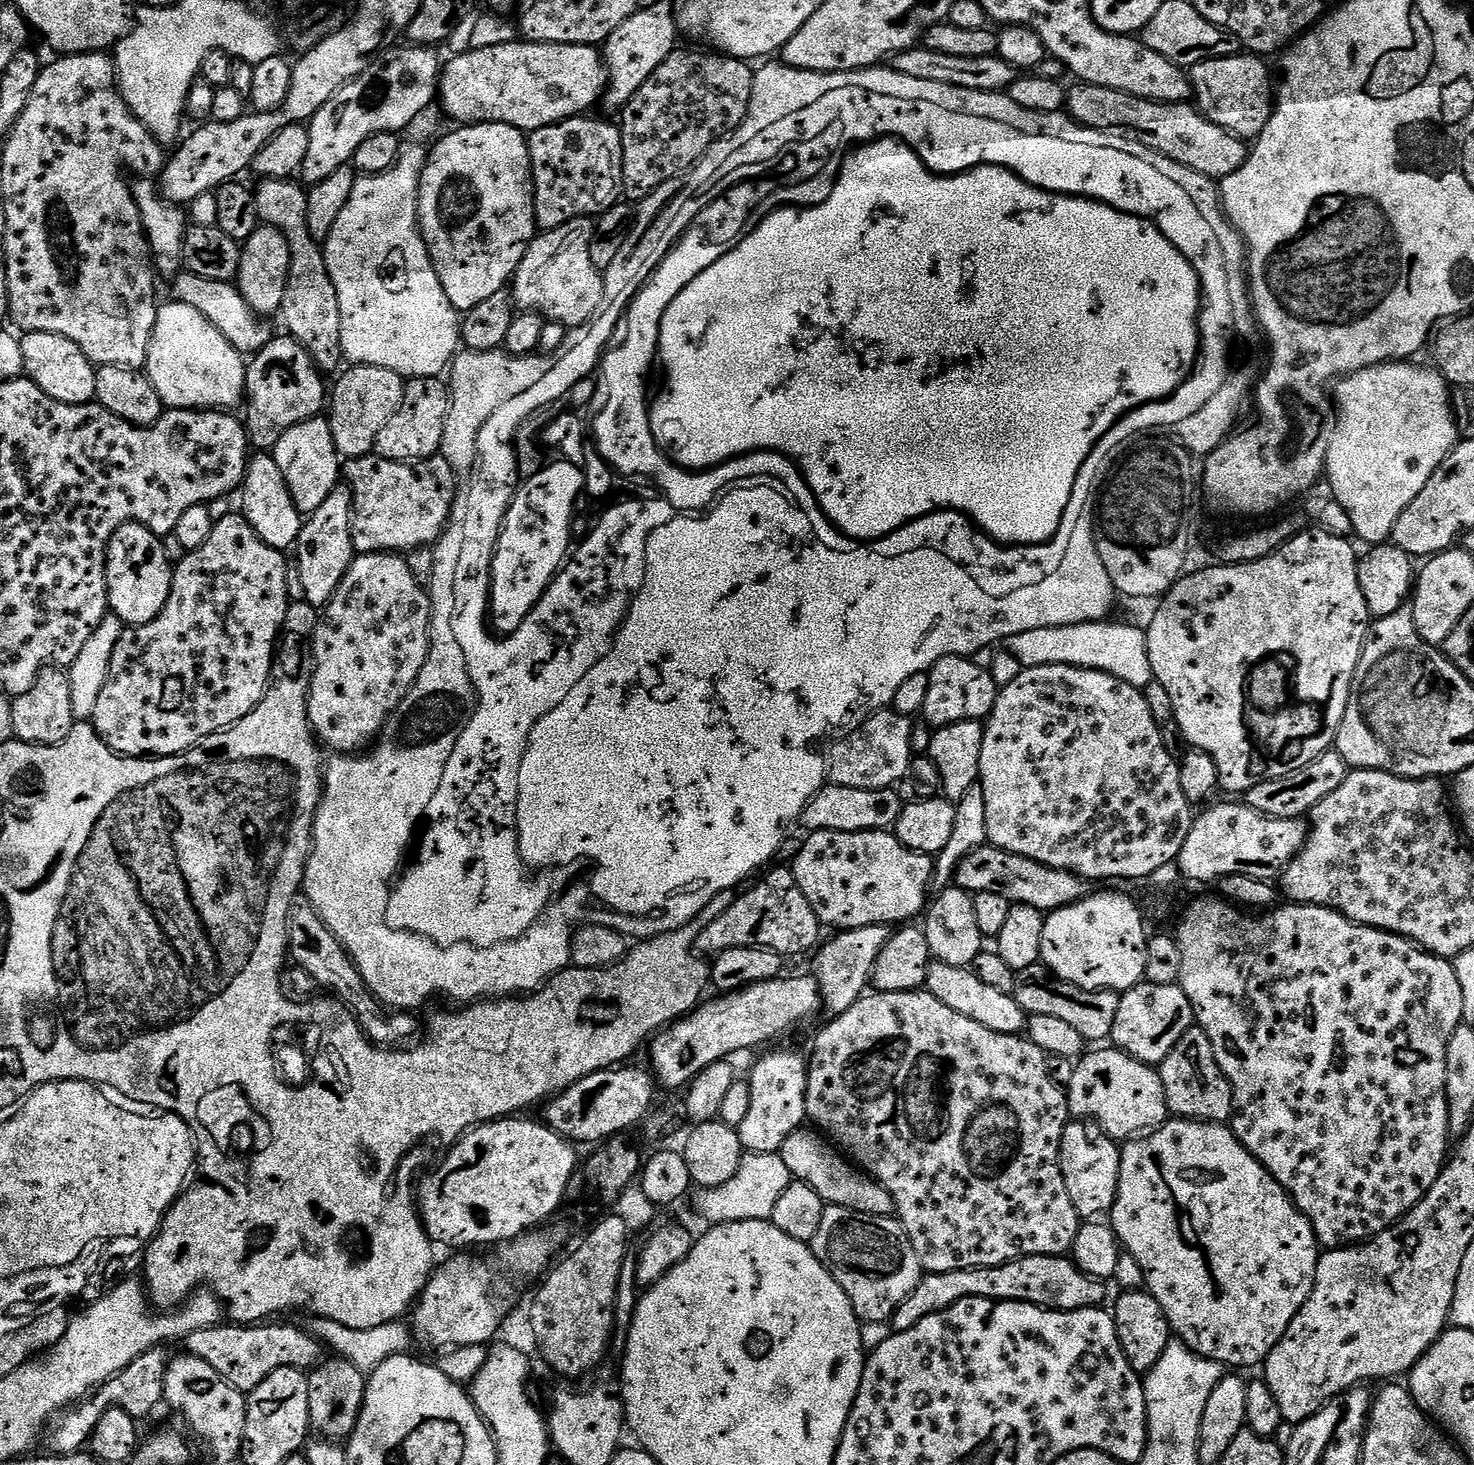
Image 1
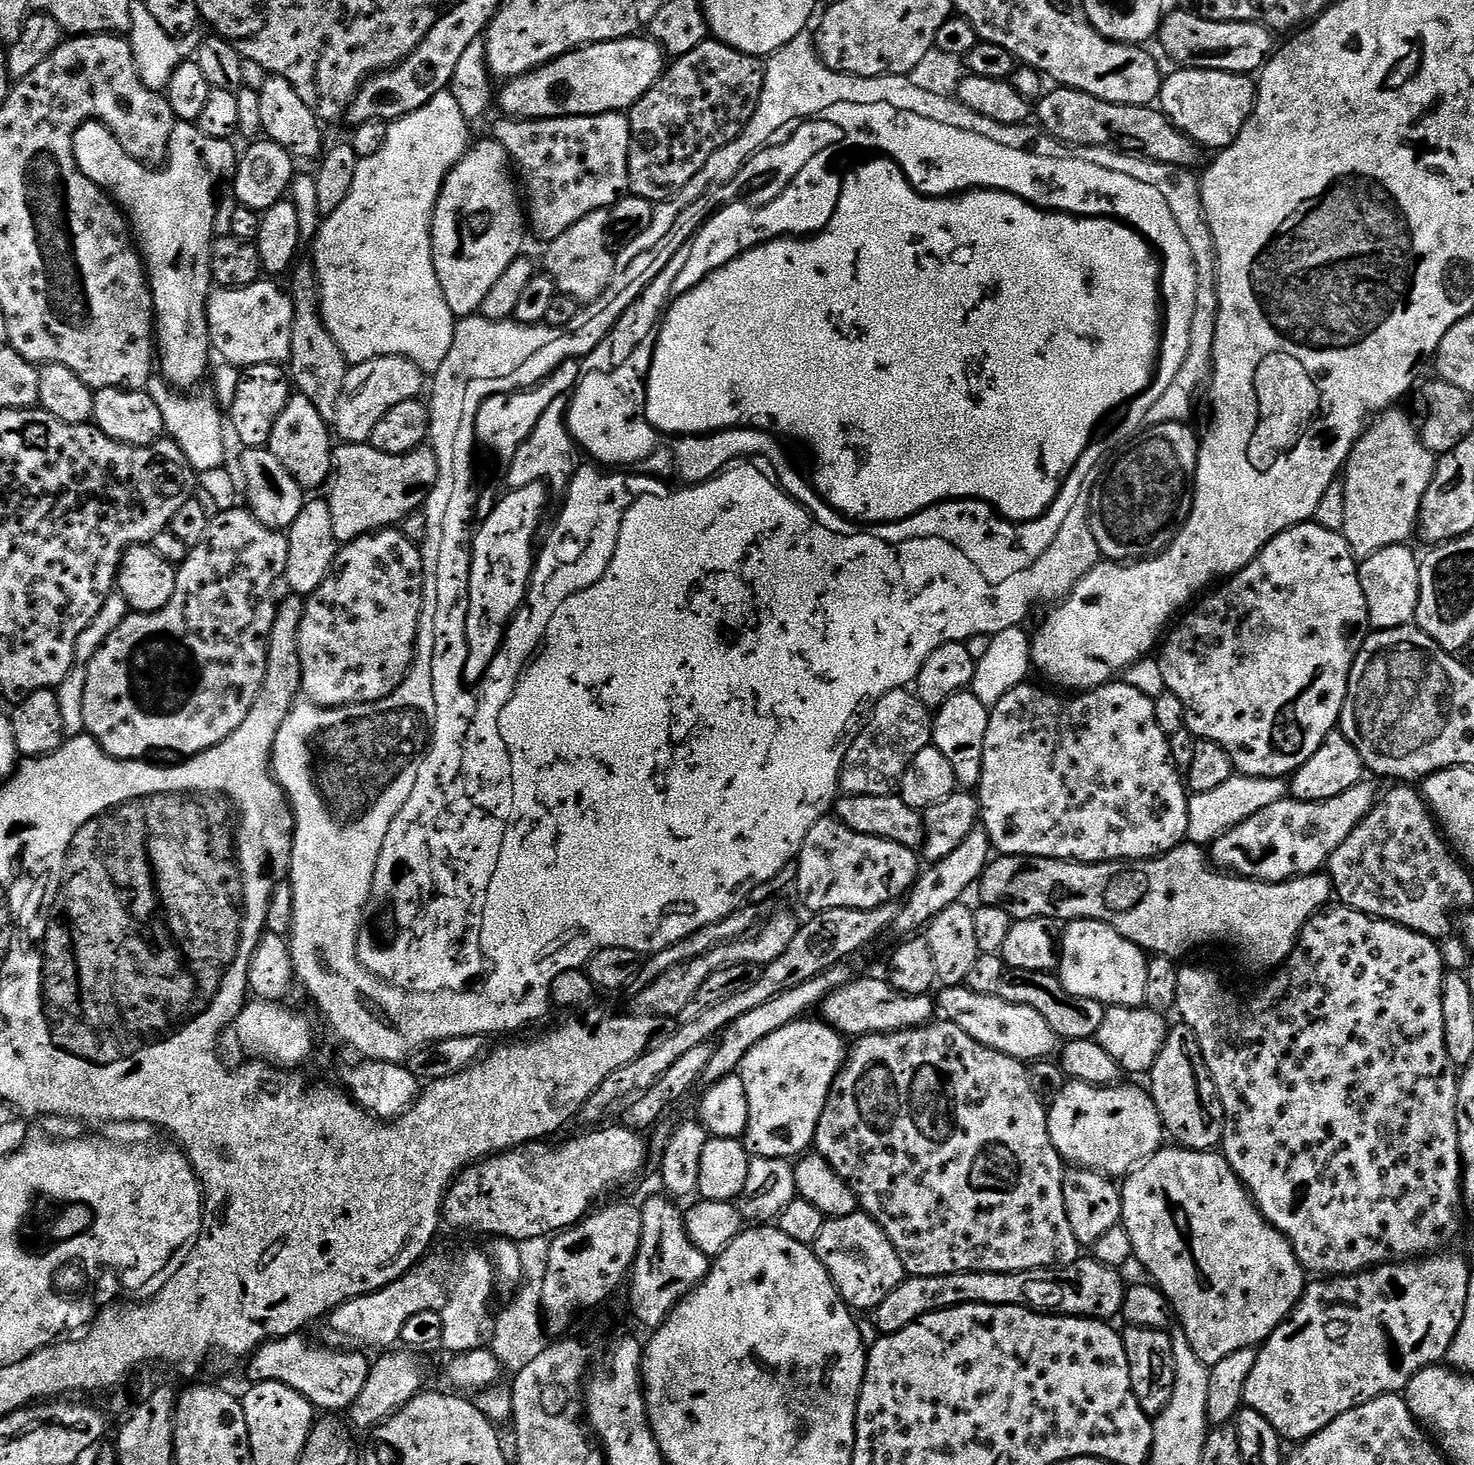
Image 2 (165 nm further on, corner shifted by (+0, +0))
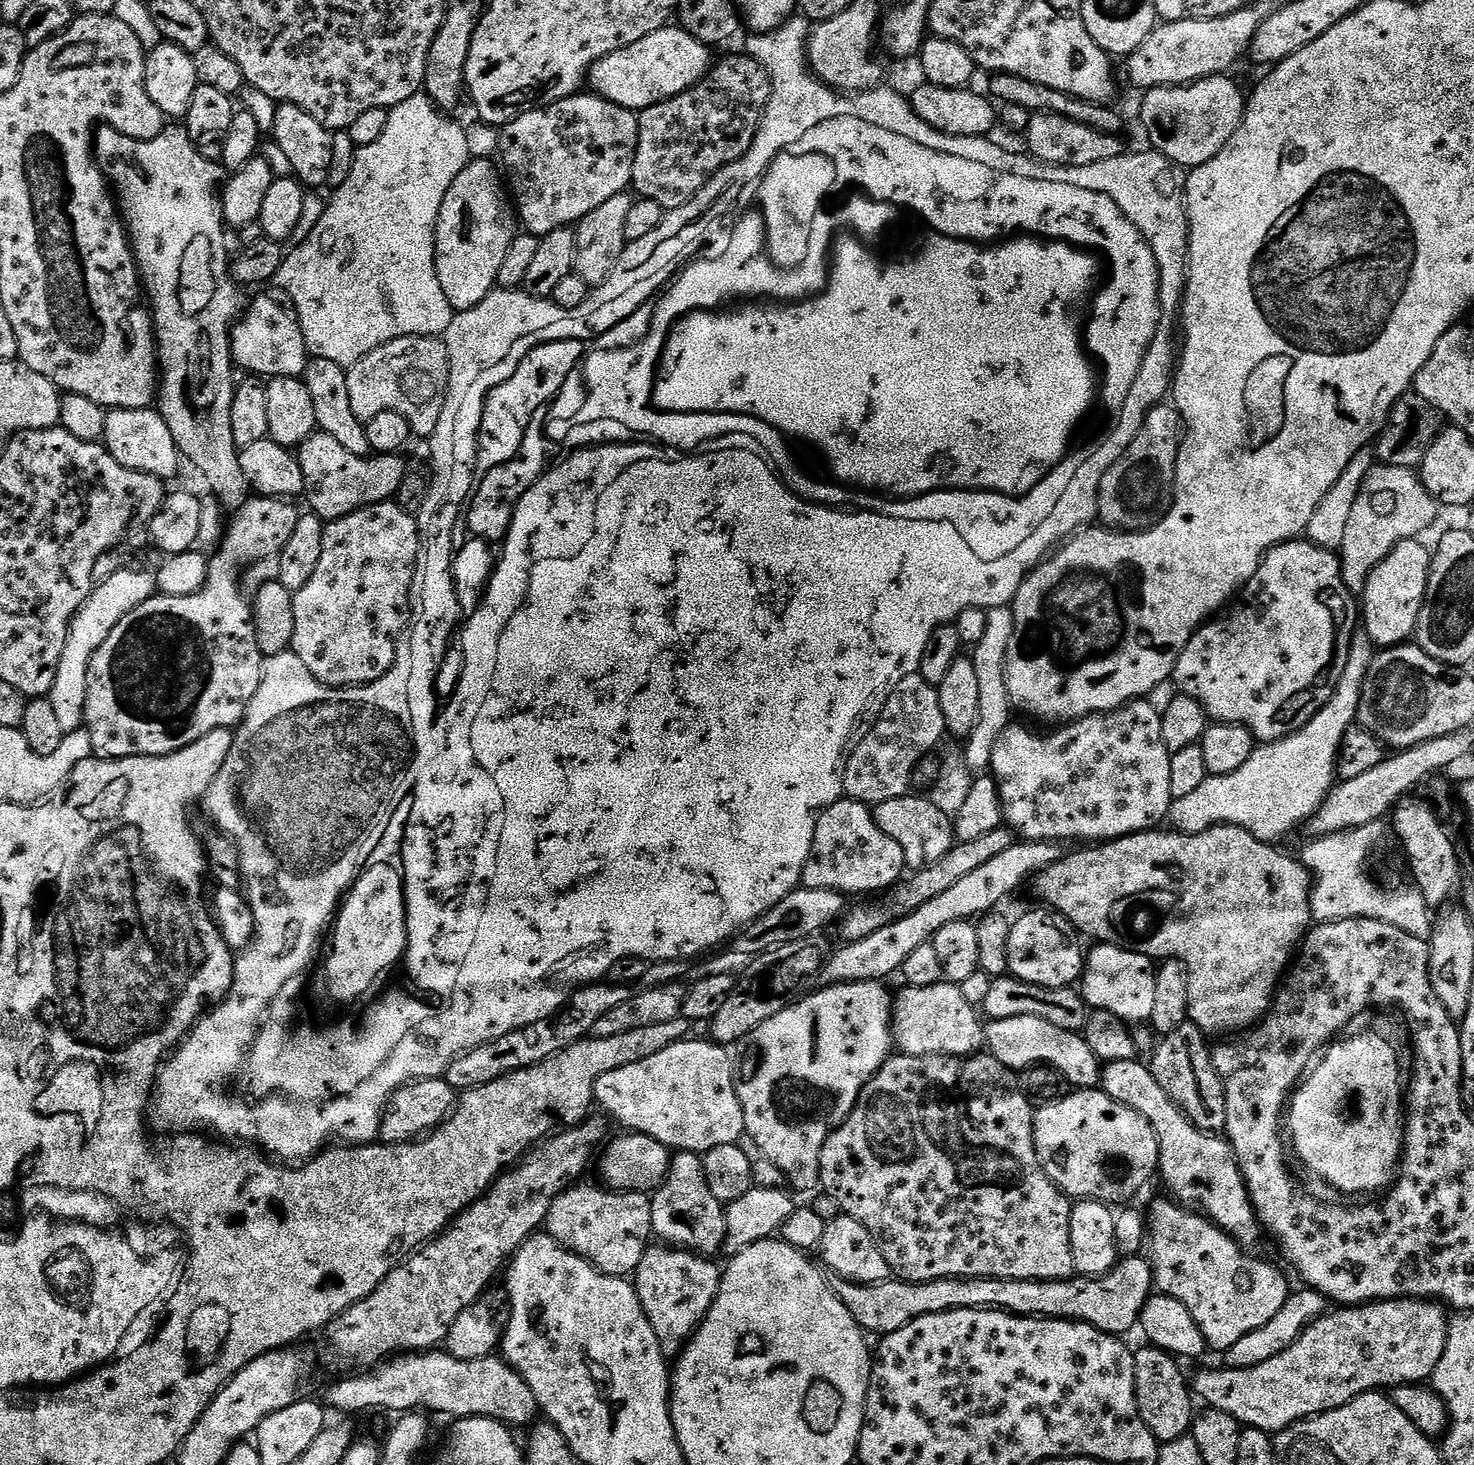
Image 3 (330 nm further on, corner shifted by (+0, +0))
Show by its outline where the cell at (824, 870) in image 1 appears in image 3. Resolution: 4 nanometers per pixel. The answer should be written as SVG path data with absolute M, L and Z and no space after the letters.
M841 798L817 815L814 842L802 877L803 887L839 892L848 898L864 896L867 892L887 893L900 883L905 872L902 846L880 829L869 805Z

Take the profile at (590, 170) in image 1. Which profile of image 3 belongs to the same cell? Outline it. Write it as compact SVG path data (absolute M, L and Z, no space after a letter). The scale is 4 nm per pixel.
M595 94L584 95L567 96L545 108L535 108L518 118L514 118L509 124L503 125L499 129L501 160L499 160L499 163L502 165L503 175L506 177L506 188L510 193L511 203L514 205L515 215L527 235L542 238L559 228L571 228L579 225L580 221L586 218L586 214L598 210L598 206L602 206L602 202L607 202L610 198L614 198L614 194L622 194L629 191L632 182L632 171L634 170L634 154L638 150L638 122L640 117L633 109L618 106L601 96Z

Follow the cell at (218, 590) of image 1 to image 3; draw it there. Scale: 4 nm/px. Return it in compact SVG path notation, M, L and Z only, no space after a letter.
M253 495L244 501L241 508L231 513L232 521L228 524L228 533L220 544L220 549L208 561L208 577L204 584L194 594L189 596L162 596L150 597L142 606L130 610L114 630L110 630L110 638L98 646L96 653L92 655L92 661L88 664L88 681L86 682L86 694L84 695L84 719L82 721L83 731L90 734L92 751L102 760L121 760L127 756L169 756L202 738L211 732L223 732L235 729L239 724L244 712L248 709L250 698L256 692L256 685L260 682L262 671L262 657L258 650L258 638L254 634L252 625L252 606L249 597L242 591L242 573L254 562L262 558L279 556L280 551L290 542L290 534L294 534L294 526L298 526L302 512L295 508L293 501L278 496Z

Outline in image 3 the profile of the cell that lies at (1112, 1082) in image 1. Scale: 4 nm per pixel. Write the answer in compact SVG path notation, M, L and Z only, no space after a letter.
M1072 1090L1060 1100L1055 1100L1053 1104L1037 1107L1034 1112L1034 1142L1036 1143L1036 1153L1040 1159L1040 1165L1044 1173L1050 1178L1050 1182L1054 1182L1056 1188L1076 1202L1097 1200L1099 1204L1109 1206L1123 1205L1125 1202L1131 1201L1128 1200L1131 1196L1138 1195L1147 1186L1148 1179L1151 1176L1155 1177L1160 1167L1160 1139L1154 1134L1150 1122L1146 1122L1146 1118L1142 1118L1142 1114L1114 1102L1114 1098L1110 1098L1103 1090Z

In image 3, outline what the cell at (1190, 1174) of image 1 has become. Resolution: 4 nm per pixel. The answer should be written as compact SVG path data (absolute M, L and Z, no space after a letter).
M1163 1198L1164 1200L1156 1200L1152 1204L1152 1209L1147 1209L1146 1219L1148 1221L1148 1240L1150 1241L1150 1252L1152 1248L1152 1256L1150 1255L1150 1263L1152 1265L1152 1278L1155 1287L1161 1293L1170 1298L1174 1298L1178 1302L1182 1302L1182 1306L1186 1306L1186 1310L1190 1310L1190 1314L1194 1314L1194 1322L1198 1322L1198 1330L1202 1330L1204 1335L1205 1345L1209 1349L1212 1348L1217 1354L1223 1354L1230 1350L1230 1346L1234 1346L1234 1342L1246 1338L1246 1334L1258 1330L1258 1326L1266 1326L1266 1322L1270 1322L1270 1318L1274 1318L1274 1314L1278 1314L1278 1310L1282 1310L1282 1306L1286 1306L1286 1298L1290 1294L1288 1288L1288 1280L1276 1268L1271 1268L1268 1264L1263 1264L1260 1260L1255 1260L1252 1254L1249 1254L1245 1249L1241 1248L1227 1232L1216 1227L1215 1224L1209 1222L1205 1217L1190 1212L1186 1208L1181 1208L1175 1200L1171 1198Z

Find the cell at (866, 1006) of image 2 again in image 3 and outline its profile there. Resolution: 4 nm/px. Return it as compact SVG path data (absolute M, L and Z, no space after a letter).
M941 982L934 986L904 986L901 989L900 993L895 993L892 1001L892 1038L903 1055L967 1058L977 1055L985 1047L985 1025L981 1013L966 1002L966 998L962 998L958 984Z

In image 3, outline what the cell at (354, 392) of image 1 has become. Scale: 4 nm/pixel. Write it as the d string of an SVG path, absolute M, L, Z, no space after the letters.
M403 336L394 342L386 342L378 350L363 356L357 364L347 369L350 386L350 407L360 420L368 421L374 414L393 412L402 414L406 422L410 422L413 437L430 438L438 426L438 418L442 418L444 399L448 397L448 379L450 364L444 340L434 336Z

